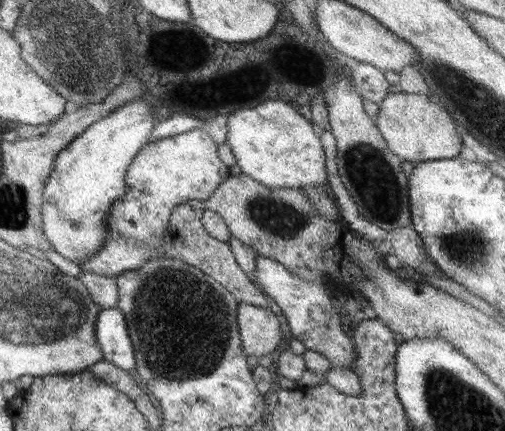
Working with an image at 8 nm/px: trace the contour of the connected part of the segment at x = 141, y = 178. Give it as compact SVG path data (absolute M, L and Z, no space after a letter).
M205 128L193 129L175 137L163 137L153 143L147 142L140 148L139 153L135 155L135 159L127 168L126 193L123 194L123 197L115 199L111 213L107 217L107 239L117 240L125 236L125 238L135 240L137 244L147 244L155 248L155 251L163 247L163 233L168 227L174 207L187 203L189 199L207 201L219 188L219 185L230 177L229 167L221 161L217 149L217 143L213 141Z

